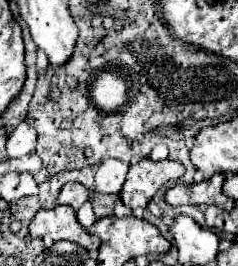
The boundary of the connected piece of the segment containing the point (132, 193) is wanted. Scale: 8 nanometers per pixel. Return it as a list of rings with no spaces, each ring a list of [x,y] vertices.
[[[140,159],[136,165],[130,165],[126,183],[120,191],[122,203],[126,207],[134,209],[146,209],[148,201],[154,197],[154,193],[168,181],[180,179],[184,175],[184,167],[178,161],[164,159],[164,161],[152,161],[152,159]]]

